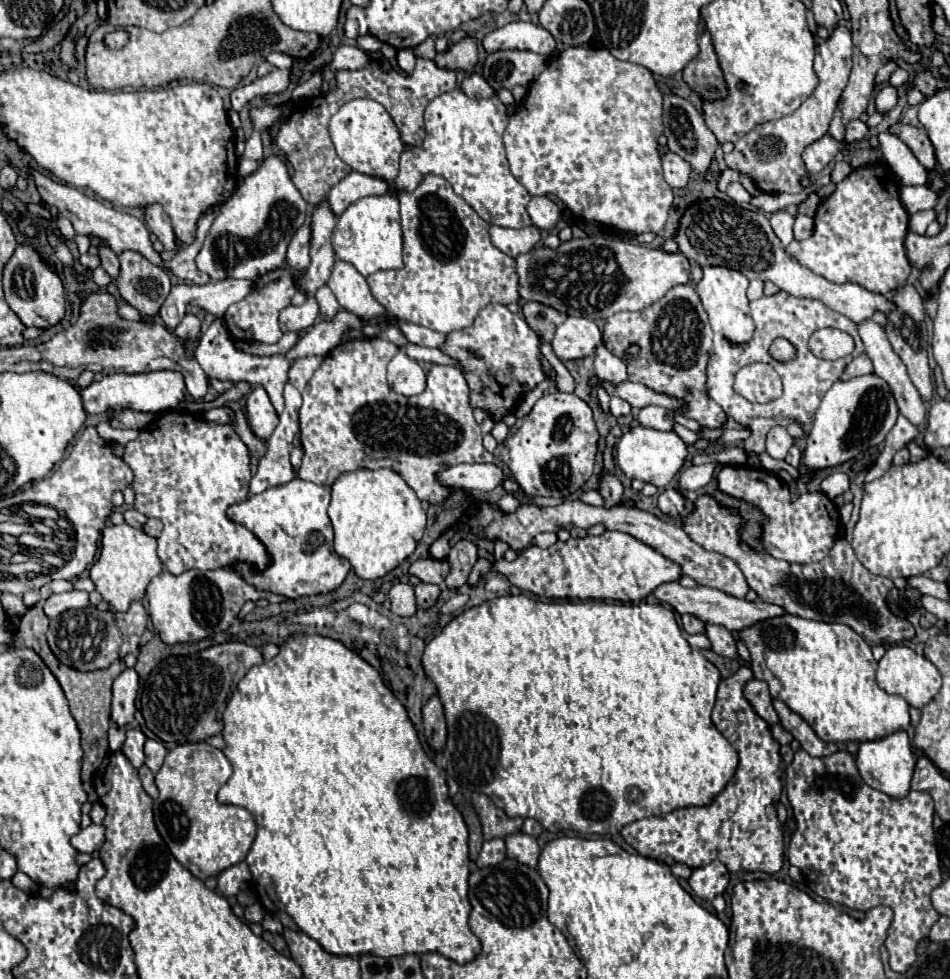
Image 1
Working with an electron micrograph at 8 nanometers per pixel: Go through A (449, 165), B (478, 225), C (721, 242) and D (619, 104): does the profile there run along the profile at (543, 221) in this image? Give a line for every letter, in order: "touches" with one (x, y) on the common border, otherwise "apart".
A: touches (527, 212)
B: apart
C: apart
D: touches (539, 195)

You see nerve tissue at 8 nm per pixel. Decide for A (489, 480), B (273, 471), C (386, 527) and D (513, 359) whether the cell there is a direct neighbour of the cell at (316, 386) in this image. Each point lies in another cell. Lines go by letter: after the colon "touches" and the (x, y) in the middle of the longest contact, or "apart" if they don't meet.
A: touches (454, 465)
B: touches (298, 412)
C: touches (390, 470)
D: touches (468, 386)

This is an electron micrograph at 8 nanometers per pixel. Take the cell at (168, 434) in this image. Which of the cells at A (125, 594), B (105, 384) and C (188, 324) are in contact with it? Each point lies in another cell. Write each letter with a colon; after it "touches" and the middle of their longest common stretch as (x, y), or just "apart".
A: touches (158, 555)
B: touches (169, 409)
C: apart

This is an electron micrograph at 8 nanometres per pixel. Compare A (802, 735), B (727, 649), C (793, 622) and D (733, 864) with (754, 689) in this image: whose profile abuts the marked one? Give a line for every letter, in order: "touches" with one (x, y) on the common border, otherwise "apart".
A: touches (775, 711)
B: apart
C: touches (766, 684)
D: touches (752, 705)

